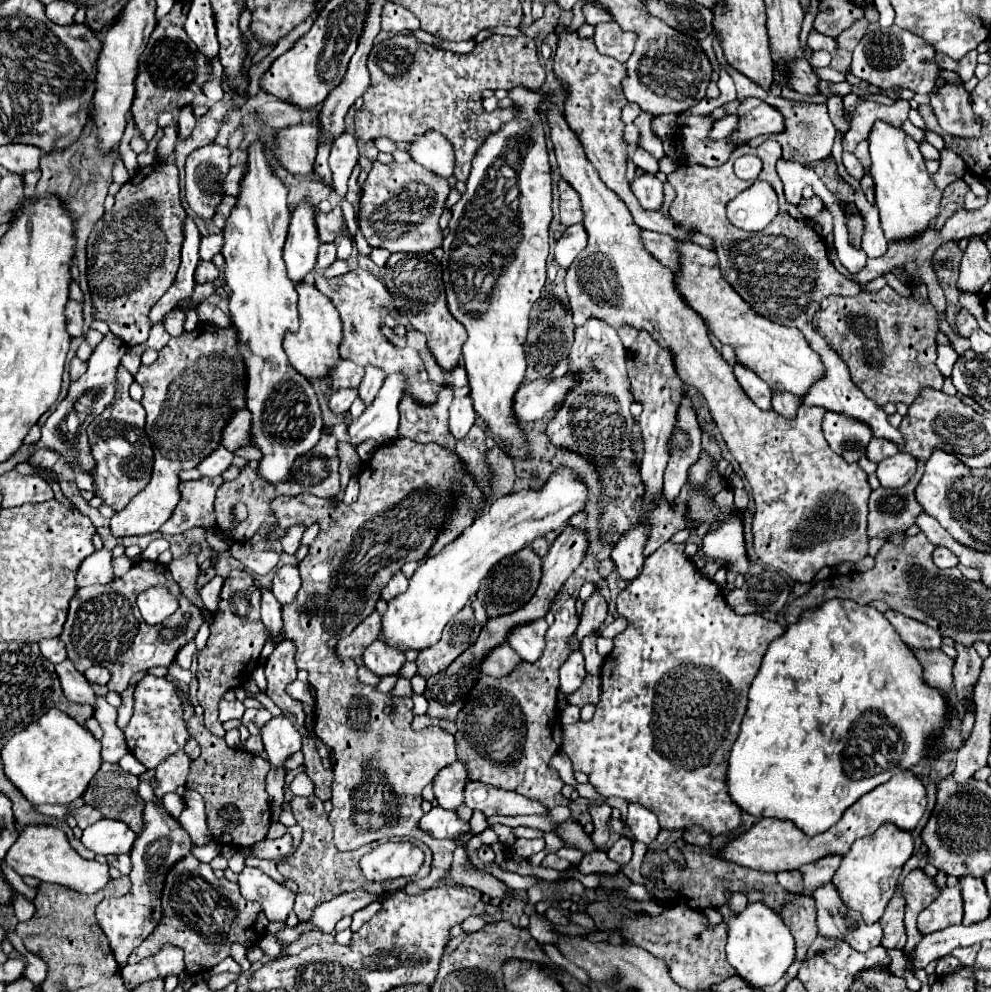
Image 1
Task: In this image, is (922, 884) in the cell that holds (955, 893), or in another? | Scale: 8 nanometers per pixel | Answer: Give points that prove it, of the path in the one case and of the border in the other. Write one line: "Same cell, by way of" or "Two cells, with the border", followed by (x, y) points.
Two cells, with the border (924, 933), (917, 928), (917, 918), (941, 894), (943, 887)

